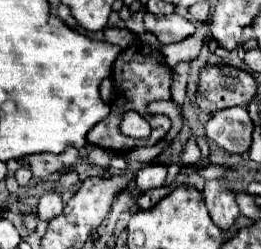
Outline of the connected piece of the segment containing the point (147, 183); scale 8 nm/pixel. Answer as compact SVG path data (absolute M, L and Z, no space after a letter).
M148 165L136 175L136 183L140 191L148 191L160 187L166 179L166 165Z

